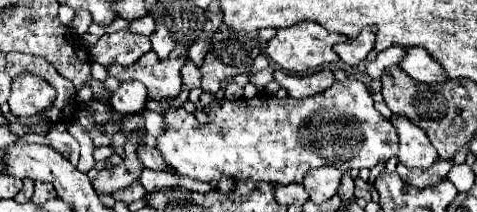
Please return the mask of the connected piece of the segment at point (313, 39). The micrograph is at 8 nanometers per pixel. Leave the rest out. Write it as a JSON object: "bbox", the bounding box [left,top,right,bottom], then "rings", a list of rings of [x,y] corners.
{"bbox":[265,21,347,73],"rings":[[[303,21],[303,23],[297,23],[293,27],[287,27],[287,29],[277,29],[277,35],[271,41],[267,41],[267,45],[265,45],[265,55],[269,55],[273,59],[273,63],[285,71],[303,73],[309,69],[317,69],[325,63],[339,61],[339,55],[333,51],[333,45],[339,41],[345,41],[345,39],[347,39],[345,35],[329,33],[319,23]]]}

